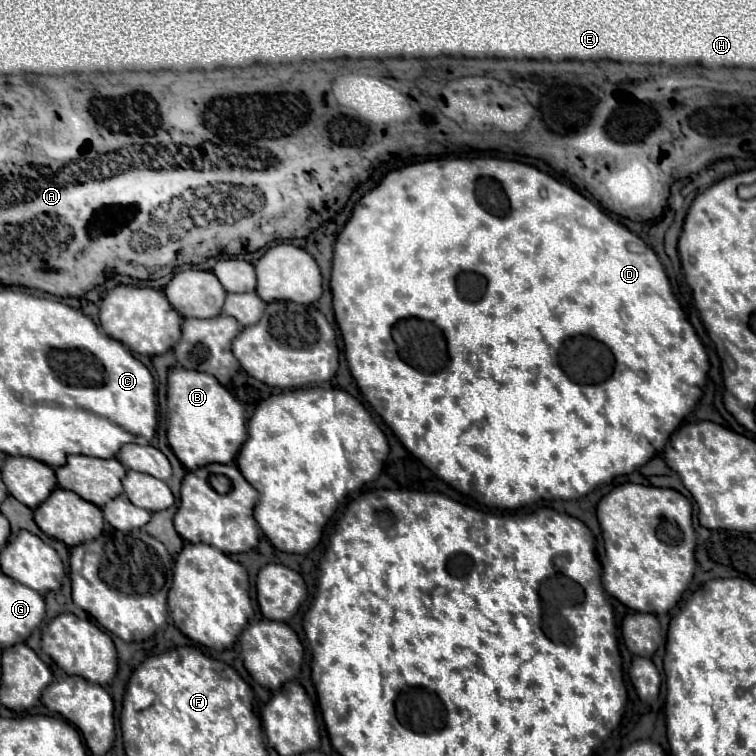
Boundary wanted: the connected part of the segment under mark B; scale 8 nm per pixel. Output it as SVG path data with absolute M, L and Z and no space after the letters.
M172 368L168 374L167 406L168 444L186 470L196 470L214 462L234 462L238 448L247 438L244 405L218 384L214 376Z

